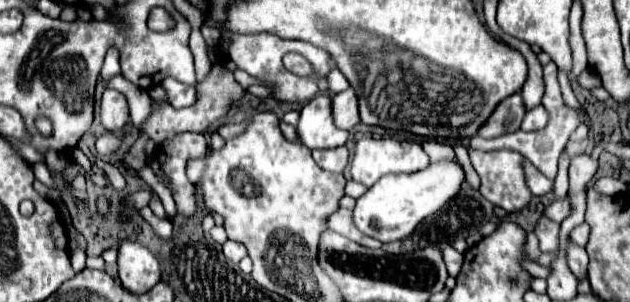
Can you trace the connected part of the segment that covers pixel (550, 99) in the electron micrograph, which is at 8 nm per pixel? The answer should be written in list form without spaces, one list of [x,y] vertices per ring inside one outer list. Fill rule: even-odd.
[[[548,62],[544,66],[544,96],[542,96],[542,106],[546,108],[550,120],[546,124],[544,130],[536,130],[536,132],[514,132],[514,134],[504,134],[504,136],[498,136],[498,138],[492,138],[492,140],[484,140],[484,138],[478,138],[474,136],[470,140],[472,148],[478,148],[478,150],[500,150],[500,148],[512,148],[516,152],[520,152],[524,158],[528,158],[546,178],[554,180],[556,178],[556,164],[558,164],[558,154],[562,152],[562,148],[566,146],[570,134],[578,128],[578,124],[582,122],[582,112],[580,110],[574,110],[570,106],[564,104],[562,100],[562,94],[560,94],[560,86],[558,86],[558,80],[556,80],[556,64],[554,62]]]

